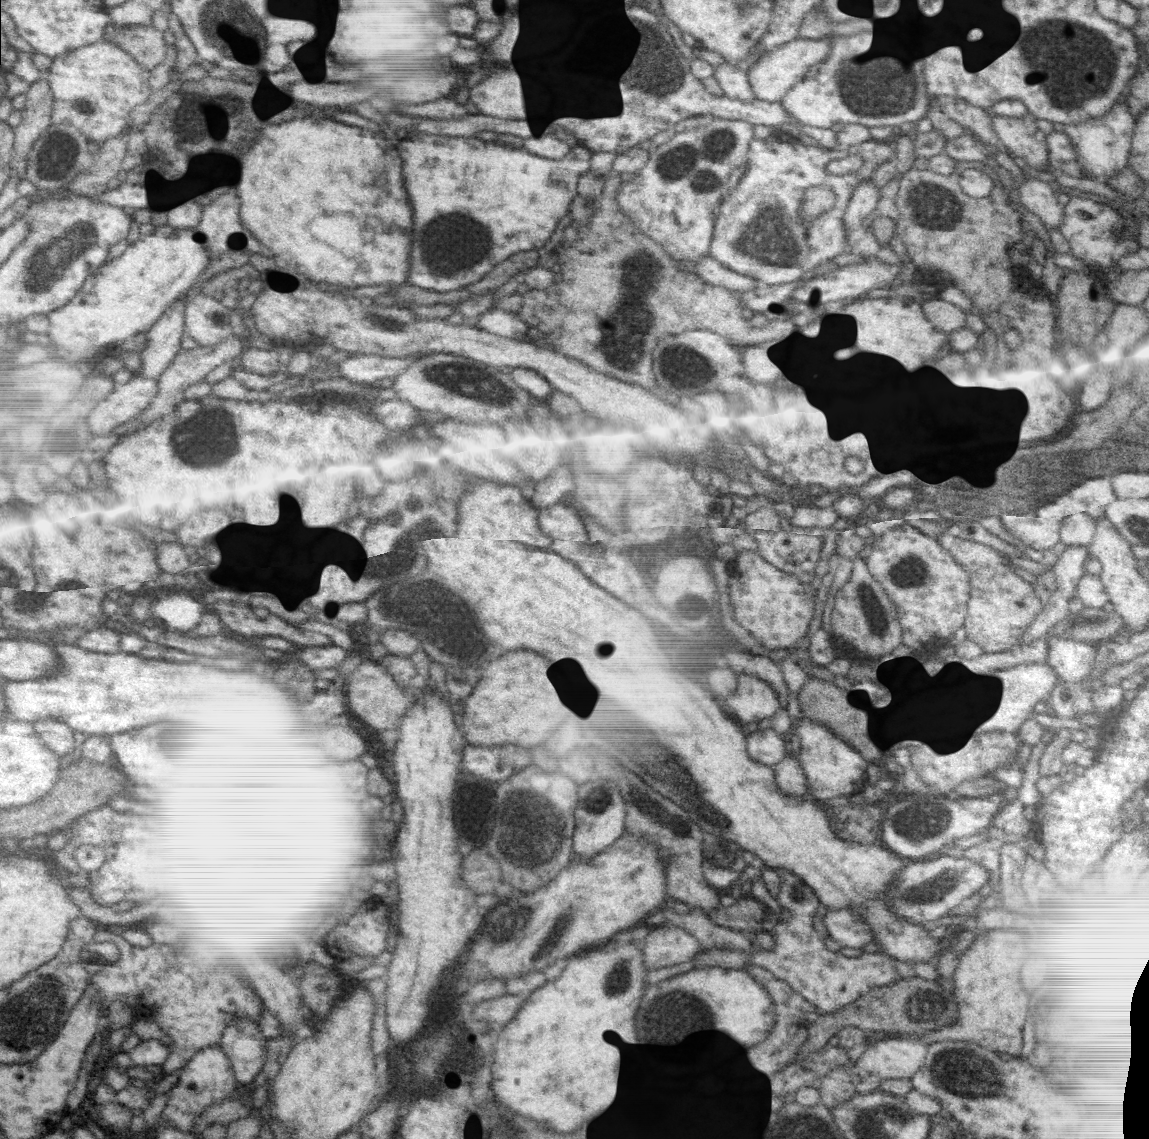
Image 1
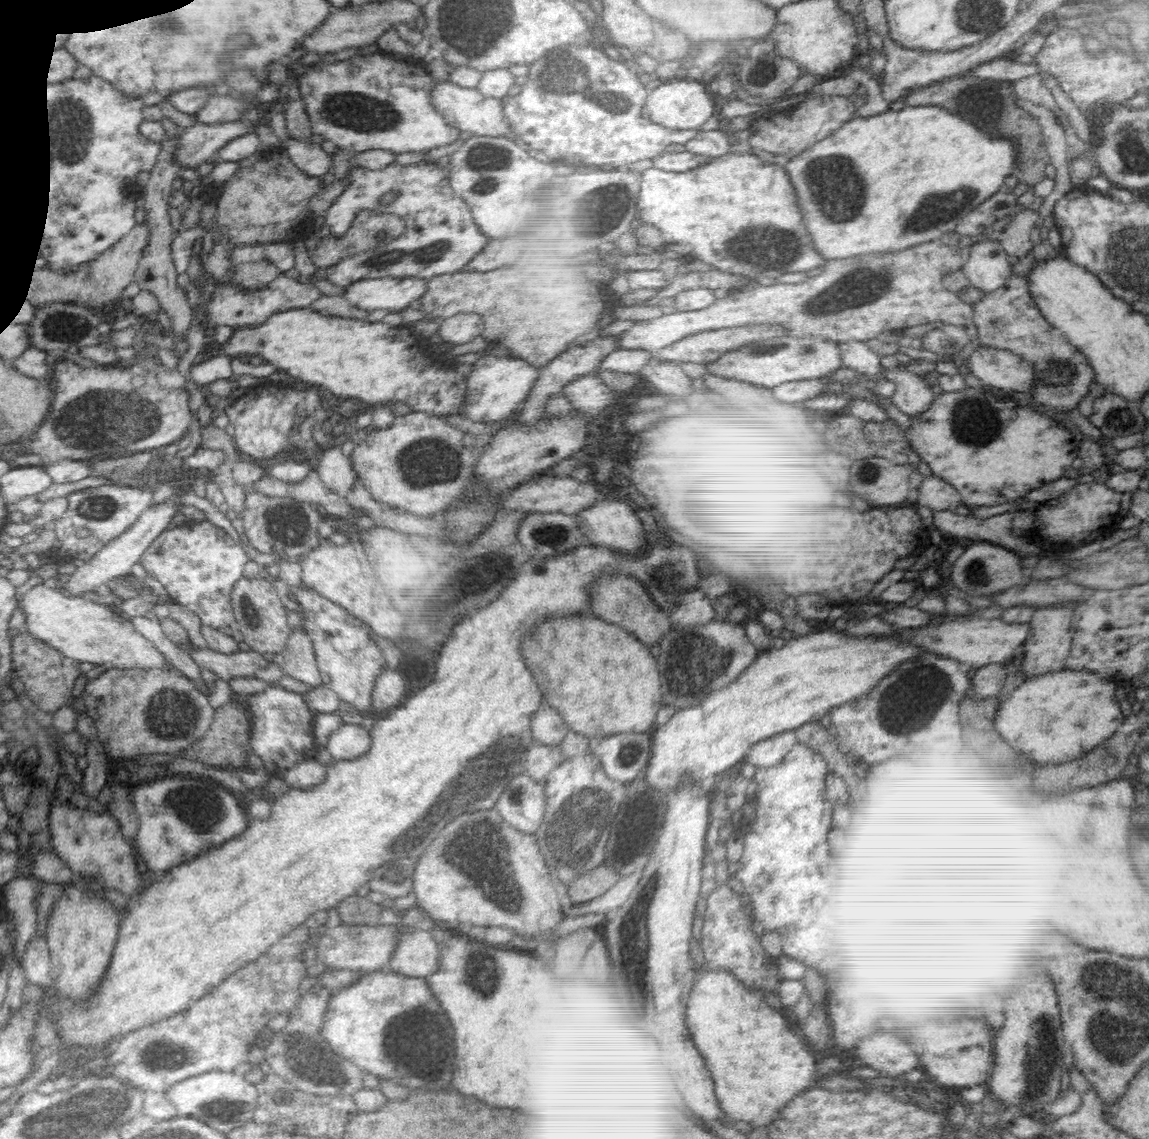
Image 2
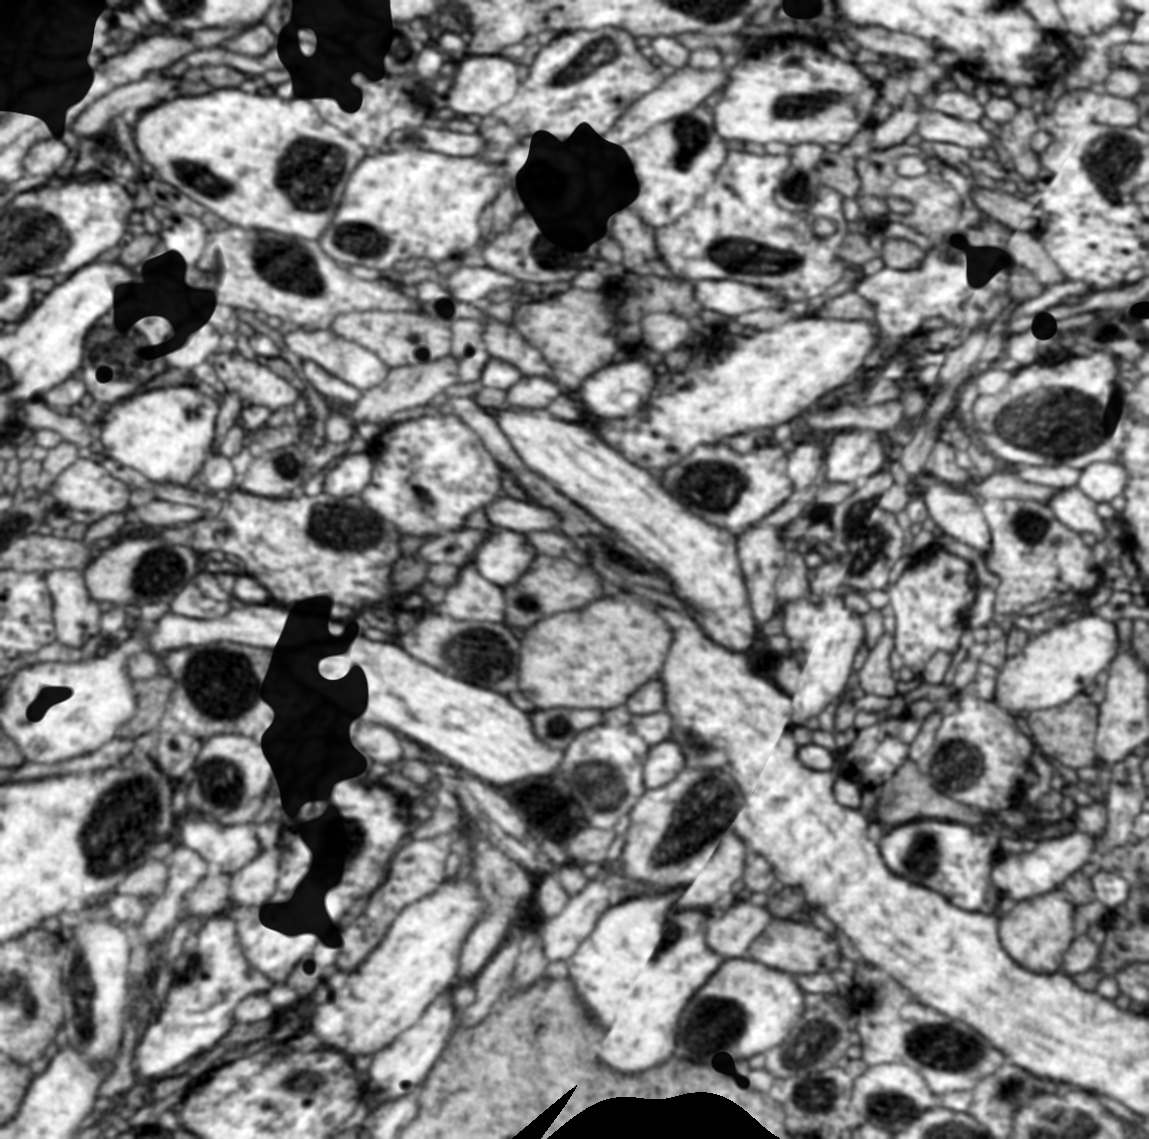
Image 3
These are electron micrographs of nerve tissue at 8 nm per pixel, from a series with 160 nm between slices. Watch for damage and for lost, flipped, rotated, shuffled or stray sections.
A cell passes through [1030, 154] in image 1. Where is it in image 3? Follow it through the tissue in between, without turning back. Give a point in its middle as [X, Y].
[954, 103]

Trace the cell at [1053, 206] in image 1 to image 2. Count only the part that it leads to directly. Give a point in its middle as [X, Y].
[200, 143]

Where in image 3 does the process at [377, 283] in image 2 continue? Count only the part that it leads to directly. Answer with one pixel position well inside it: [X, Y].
[730, 298]

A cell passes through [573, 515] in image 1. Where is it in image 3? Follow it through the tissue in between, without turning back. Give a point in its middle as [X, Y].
[508, 550]

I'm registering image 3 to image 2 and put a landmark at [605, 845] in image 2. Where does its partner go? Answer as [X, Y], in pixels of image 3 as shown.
[561, 812]

